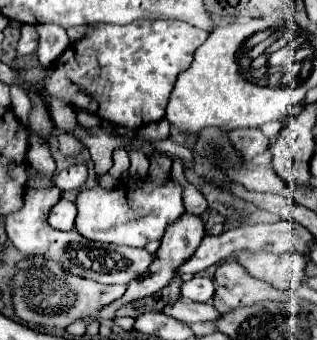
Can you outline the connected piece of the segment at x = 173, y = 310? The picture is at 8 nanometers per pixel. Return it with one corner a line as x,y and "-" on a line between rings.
176,301
168,303
164,309
166,315
182,321
182,323
200,323
200,321
216,321
222,313
210,305
210,303
188,303
188,301

